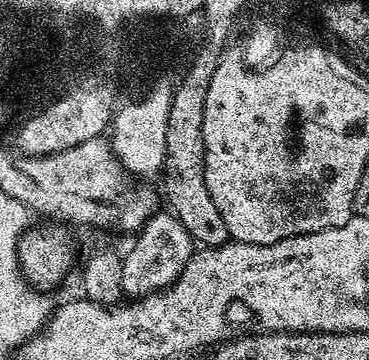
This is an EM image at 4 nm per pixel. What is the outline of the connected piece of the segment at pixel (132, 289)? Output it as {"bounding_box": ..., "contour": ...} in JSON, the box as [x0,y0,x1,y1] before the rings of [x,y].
{"bounding_box":[121,211,196,299],"contour":[[[154,211],[137,230],[134,246],[127,251],[122,262],[122,287],[121,292],[137,299],[145,297],[148,293],[154,293],[158,289],[164,289],[171,281],[178,277],[180,271],[190,261],[196,249],[194,238],[188,235],[184,223],[176,219],[169,211]]]}

